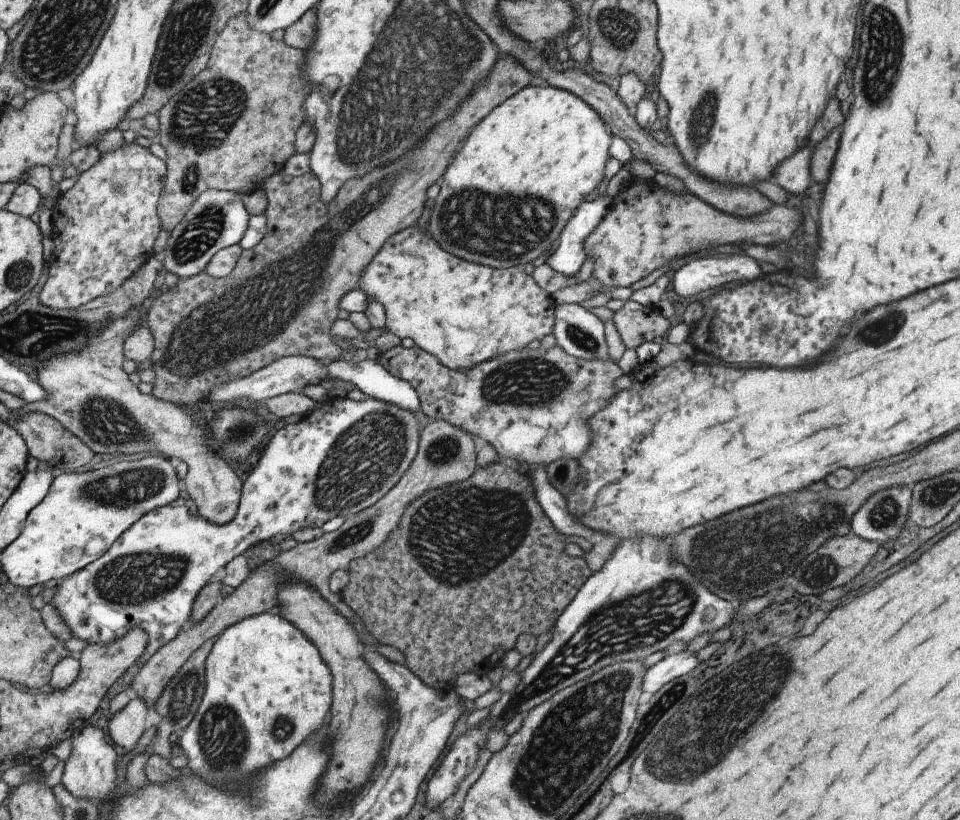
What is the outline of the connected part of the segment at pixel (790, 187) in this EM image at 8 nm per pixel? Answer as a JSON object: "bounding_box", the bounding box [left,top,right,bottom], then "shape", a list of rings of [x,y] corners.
{"bounding_box":[773,147,812,194],"shape":[[[806,147],[799,152],[795,152],[787,162],[779,164],[775,170],[773,182],[785,188],[791,194],[803,194],[805,188],[809,186],[809,162],[811,162],[812,148]]]}

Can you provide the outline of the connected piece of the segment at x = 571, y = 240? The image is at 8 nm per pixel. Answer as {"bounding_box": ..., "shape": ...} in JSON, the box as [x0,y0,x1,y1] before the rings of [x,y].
{"bounding_box":[545,157,622,276],"shape":[[[607,157],[604,164],[603,178],[602,182],[597,185],[594,190],[593,195],[589,198],[583,199],[577,206],[575,214],[567,218],[566,223],[563,225],[561,232],[559,233],[559,242],[557,242],[557,248],[553,250],[553,253],[546,257],[545,264],[550,266],[555,272],[559,274],[564,274],[565,276],[573,276],[579,270],[579,266],[583,264],[584,261],[584,250],[582,247],[583,239],[598,225],[599,219],[607,212],[612,199],[607,196],[603,196],[605,191],[606,183],[609,178],[615,176],[622,164],[613,157]]]}

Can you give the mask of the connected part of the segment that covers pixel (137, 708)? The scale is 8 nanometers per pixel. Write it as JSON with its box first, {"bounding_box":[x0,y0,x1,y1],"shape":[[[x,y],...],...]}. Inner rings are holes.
{"bounding_box":[107,694,147,752],"shape":[[[130,694],[128,703],[116,710],[107,721],[109,738],[123,748],[124,752],[131,752],[141,734],[145,730],[145,716],[147,716],[146,704],[134,694]]]}

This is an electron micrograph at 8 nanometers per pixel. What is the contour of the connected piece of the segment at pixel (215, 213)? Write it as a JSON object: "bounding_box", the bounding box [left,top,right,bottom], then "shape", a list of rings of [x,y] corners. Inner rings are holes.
{"bounding_box":[160,189,250,280],"shape":[[[207,189],[199,194],[169,232],[160,257],[162,268],[178,279],[189,280],[203,272],[218,250],[238,244],[250,217],[243,208],[240,196],[235,191],[225,189]]]}

